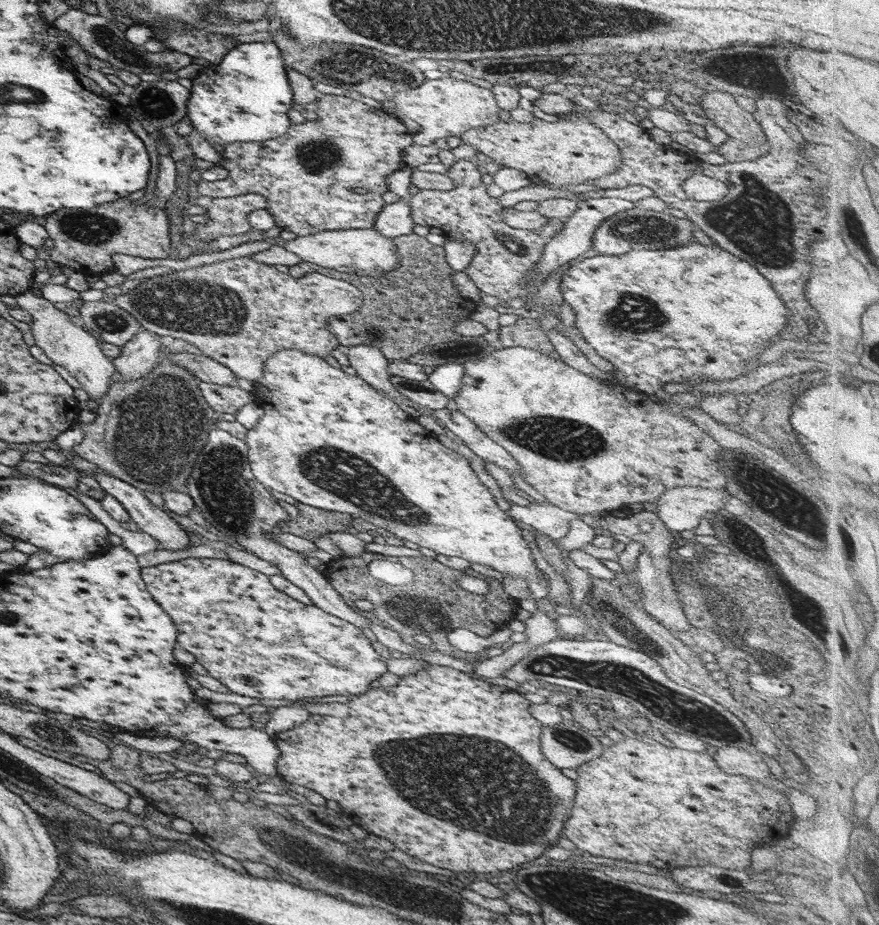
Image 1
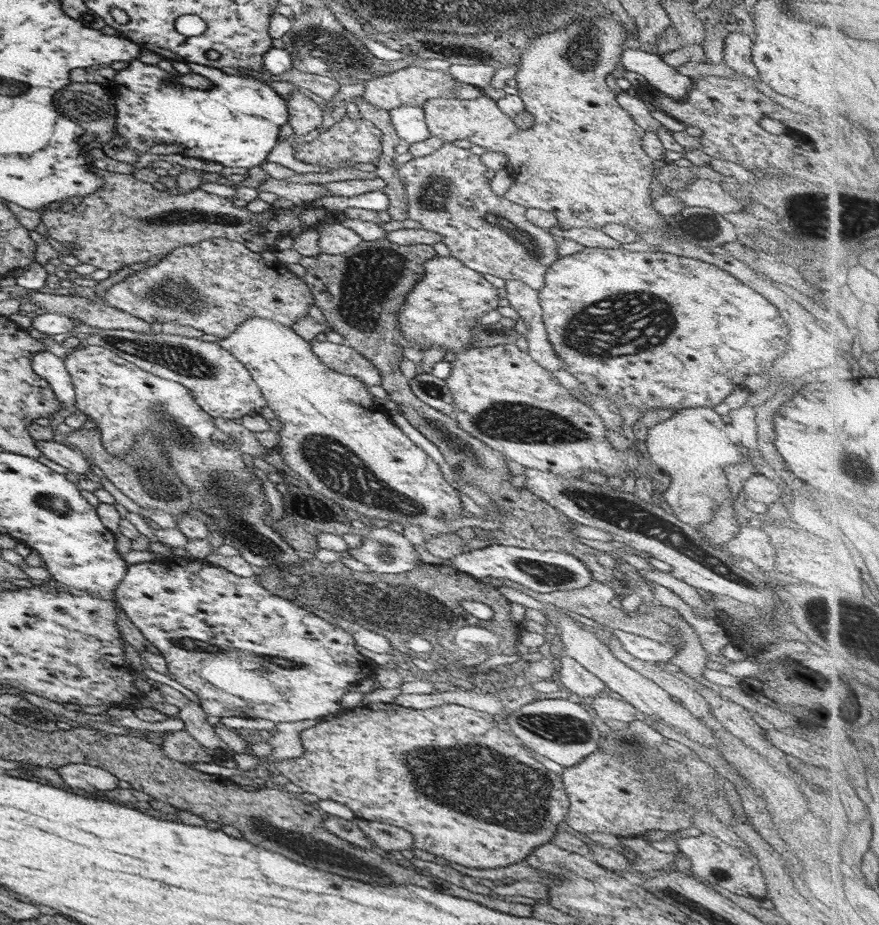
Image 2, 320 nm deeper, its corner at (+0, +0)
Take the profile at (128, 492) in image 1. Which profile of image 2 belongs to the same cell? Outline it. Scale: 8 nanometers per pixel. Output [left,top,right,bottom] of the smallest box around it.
[33,439,89,474]

